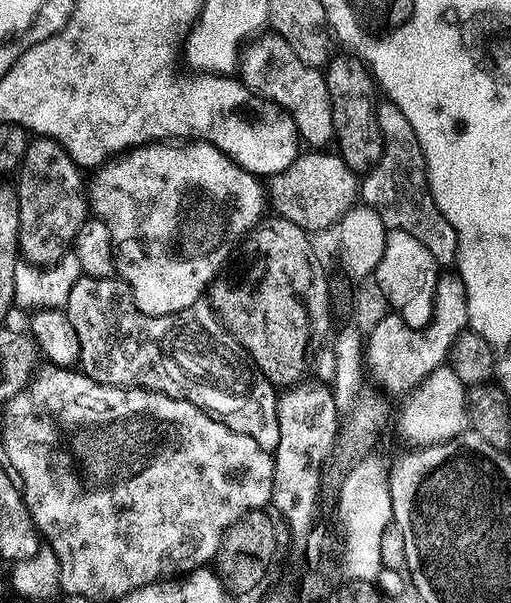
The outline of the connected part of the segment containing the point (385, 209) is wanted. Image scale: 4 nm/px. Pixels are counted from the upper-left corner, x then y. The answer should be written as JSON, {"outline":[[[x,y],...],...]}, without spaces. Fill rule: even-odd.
{"outline":[[[389,147],[384,149],[380,161],[359,183],[359,197],[362,204],[365,203],[375,209],[379,209],[379,221],[386,230],[401,230],[410,232],[417,240],[431,253],[433,259],[439,267],[445,265],[452,266],[457,260],[457,248],[455,229],[451,223],[442,217],[438,211],[436,203],[430,197],[428,190],[425,188],[426,177],[424,172],[408,172],[407,161],[403,153],[399,151],[401,147]],[[403,175],[408,175],[409,187]]]}

